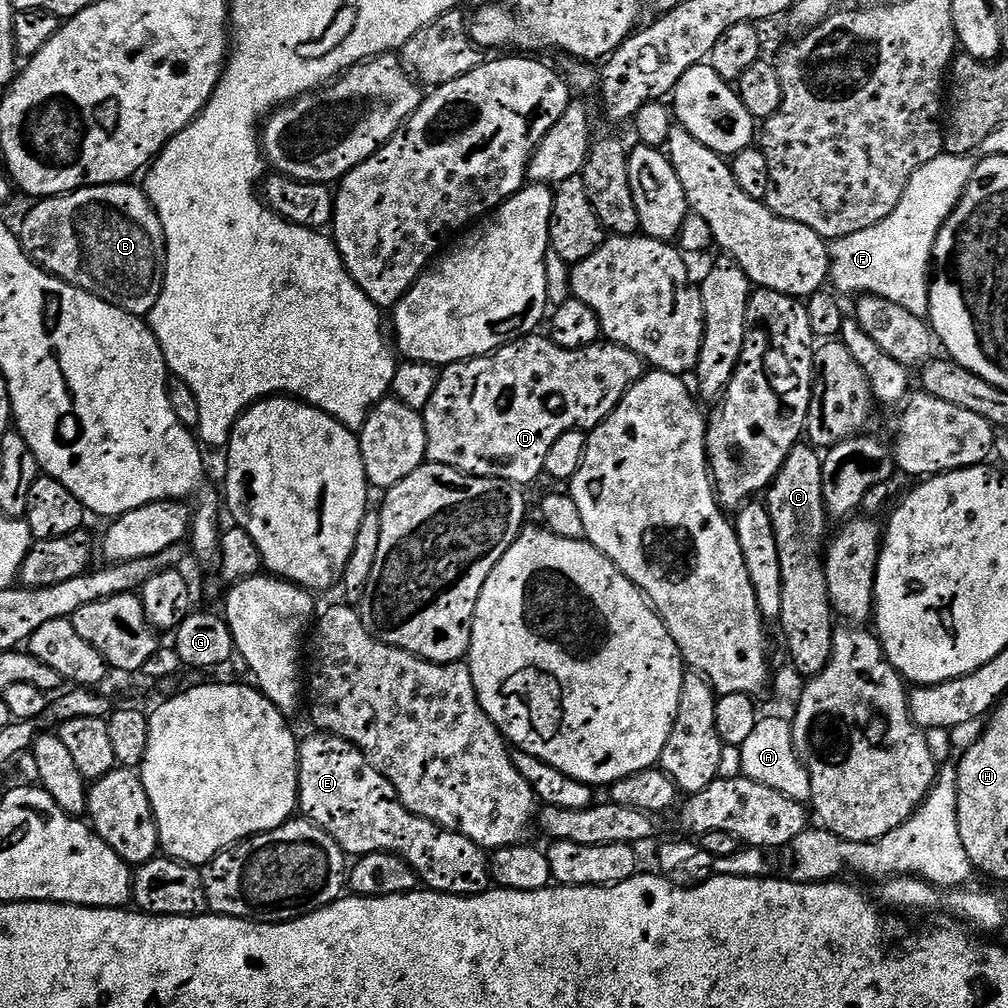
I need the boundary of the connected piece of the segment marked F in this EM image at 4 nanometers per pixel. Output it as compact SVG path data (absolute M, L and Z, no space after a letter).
M942 154L938 158L926 162L926 166L914 170L910 182L906 182L906 190L902 194L898 206L894 206L894 210L886 218L882 218L882 222L878 222L866 230L858 230L858 234L850 234L831 241L828 250L828 257L832 260L831 287L837 293L856 292L855 294L886 298L886 302L894 302L894 306L902 306L902 310L910 310L910 314L927 317L930 269L934 264L932 259L934 242L938 238L946 218L950 218L950 214L958 206L970 178L974 174L977 161L972 159L971 155L949 156Z

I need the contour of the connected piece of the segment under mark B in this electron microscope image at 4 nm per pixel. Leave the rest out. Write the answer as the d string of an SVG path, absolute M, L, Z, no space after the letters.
M125 182L122 184L89 184L83 188L77 188L74 192L65 192L63 196L54 196L51 198L40 198L35 201L36 204L24 216L24 221L18 227L20 244L24 247L24 252L32 259L37 266L45 268L59 280L65 280L67 284L73 284L76 288L86 290L130 314L144 318L151 312L156 296L152 295L157 291L158 285L162 279L162 245L164 242L164 231L160 225L158 214L153 210L151 202L143 189L135 183Z

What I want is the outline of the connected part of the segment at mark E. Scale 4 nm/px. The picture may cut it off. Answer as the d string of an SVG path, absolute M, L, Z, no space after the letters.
M319 730L313 731L313 733L313 736L308 736L305 740L303 737L298 744L300 757L298 758L298 792L296 799L303 819L312 821L313 824L317 824L326 834L330 834L330 838L334 838L337 846L349 857L359 858L366 854L374 854L375 852L393 852L396 856L402 857L403 860L415 870L419 883L423 885L425 889L434 892L444 892L447 896L480 896L483 892L489 891L489 889L493 887L494 881L490 871L490 856L485 849L480 848L473 840L466 838L462 834L445 832L443 828L438 827L434 822L430 822L426 818L422 818L418 814L406 810L406 806L398 798L394 786L390 786L388 779L382 774L378 774L378 770L371 768L371 766L368 765L367 758L350 742L346 742L341 736L329 736L327 732L321 732Z

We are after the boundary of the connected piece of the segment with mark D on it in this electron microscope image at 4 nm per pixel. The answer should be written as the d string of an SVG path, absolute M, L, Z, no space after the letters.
M540 335L521 336L520 339L513 340L510 344L504 344L498 351L491 352L488 356L476 356L472 360L449 364L440 372L438 386L434 386L434 394L431 395L430 402L424 407L422 413L426 426L426 450L428 451L428 460L431 463L457 468L459 472L465 472L468 476L492 476L496 480L509 480L511 484L517 486L532 484L536 479L541 479L546 462L546 453L550 451L550 446L554 446L554 442L558 442L558 438L562 438L562 434L597 428L616 409L618 402L622 402L628 387L639 380L646 371L646 365L641 356L617 344L597 342L589 348L566 350L555 344L547 335Z

